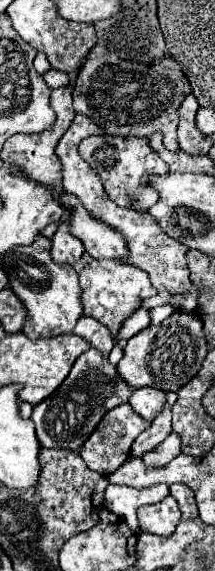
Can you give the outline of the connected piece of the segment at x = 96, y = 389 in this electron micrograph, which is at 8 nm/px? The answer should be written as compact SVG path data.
M82 315L74 327L74 333L90 341L90 349L80 355L70 371L70 375L64 379L64 383L42 403L38 403L32 411L32 421L36 425L36 437L42 447L68 447L78 451L82 447L86 435L94 431L98 419L110 407L116 407L118 403L126 403L130 397L130 387L118 379L116 367L110 365L108 353L112 351L112 335L110 329L98 323L94 317Z

